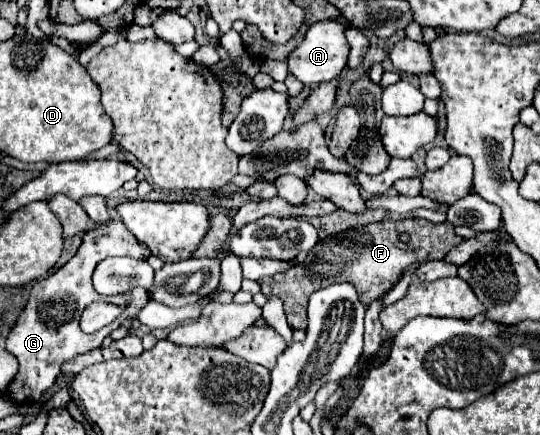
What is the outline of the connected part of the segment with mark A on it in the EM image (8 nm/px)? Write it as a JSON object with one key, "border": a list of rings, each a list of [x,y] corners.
{"border":[[[320,21],[320,23],[310,25],[304,41],[290,53],[286,61],[288,71],[304,85],[316,85],[316,83],[336,79],[346,67],[348,51],[350,51],[348,41],[344,39],[344,31],[346,31],[346,25],[340,21]]]}

